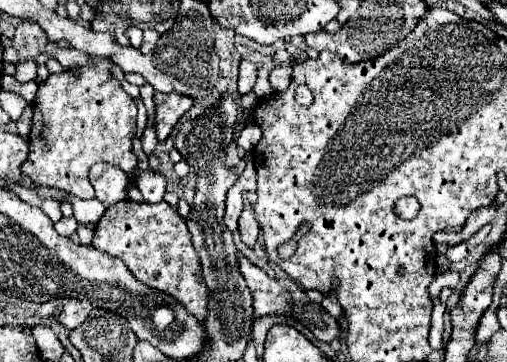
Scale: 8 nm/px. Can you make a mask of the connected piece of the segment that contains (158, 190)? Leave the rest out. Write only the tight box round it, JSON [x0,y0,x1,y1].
[136,173,166,203]

